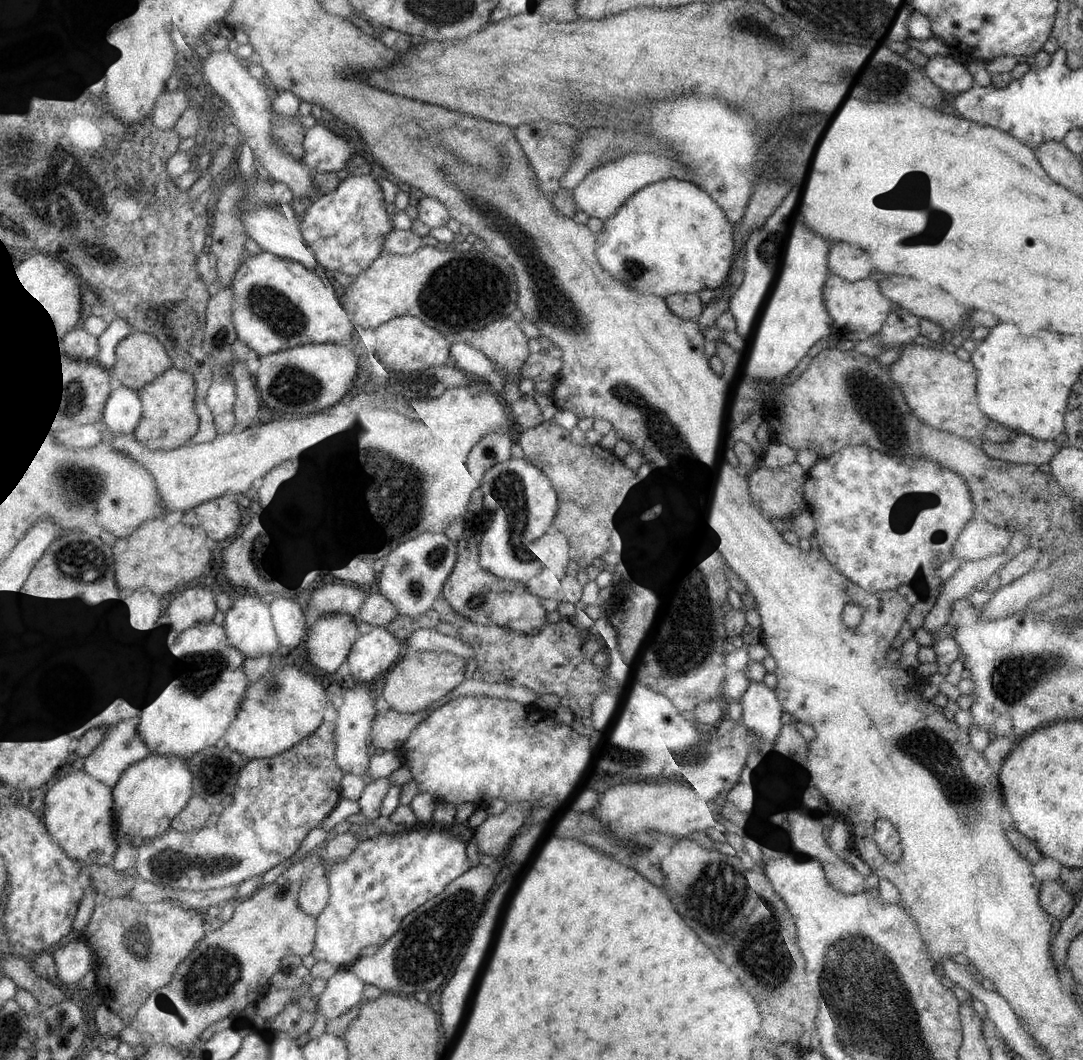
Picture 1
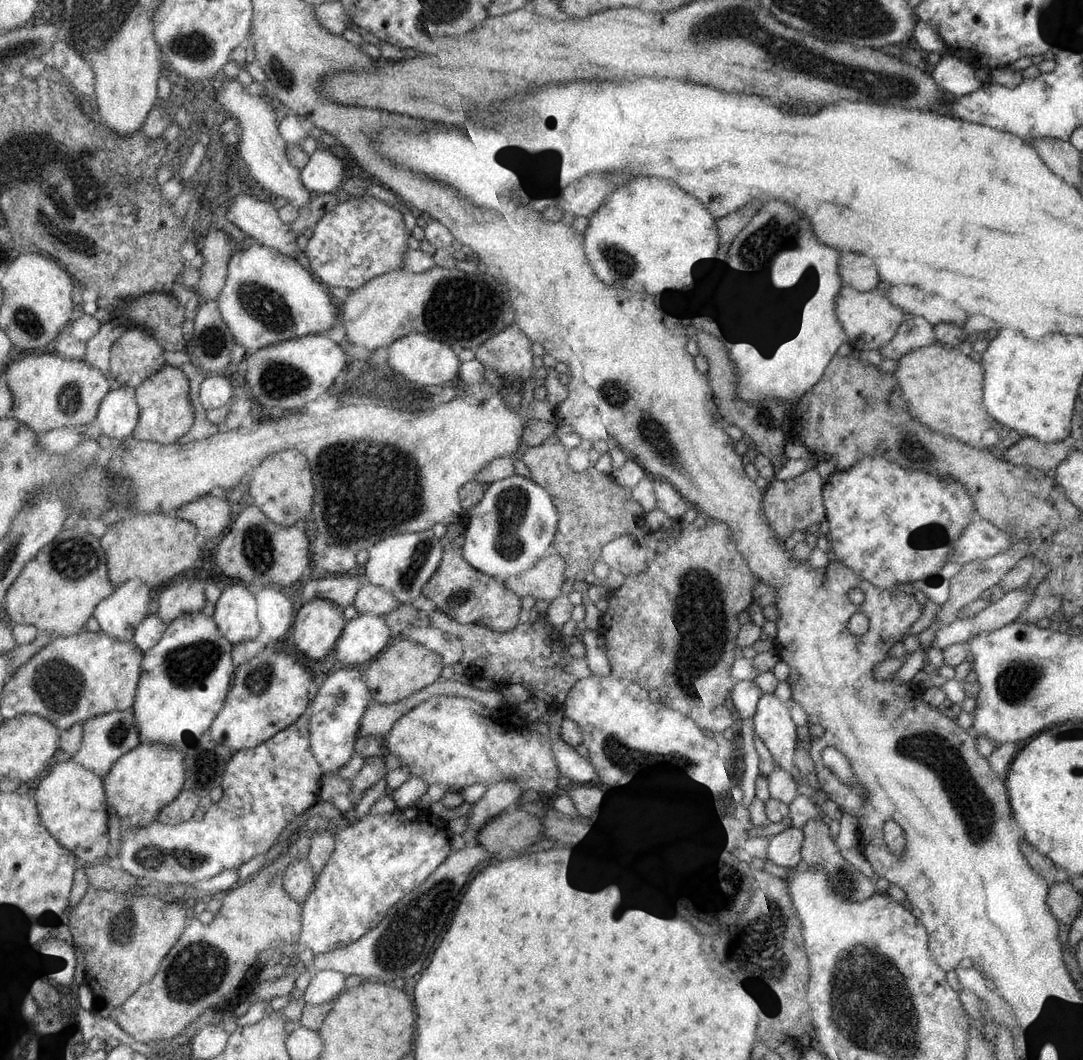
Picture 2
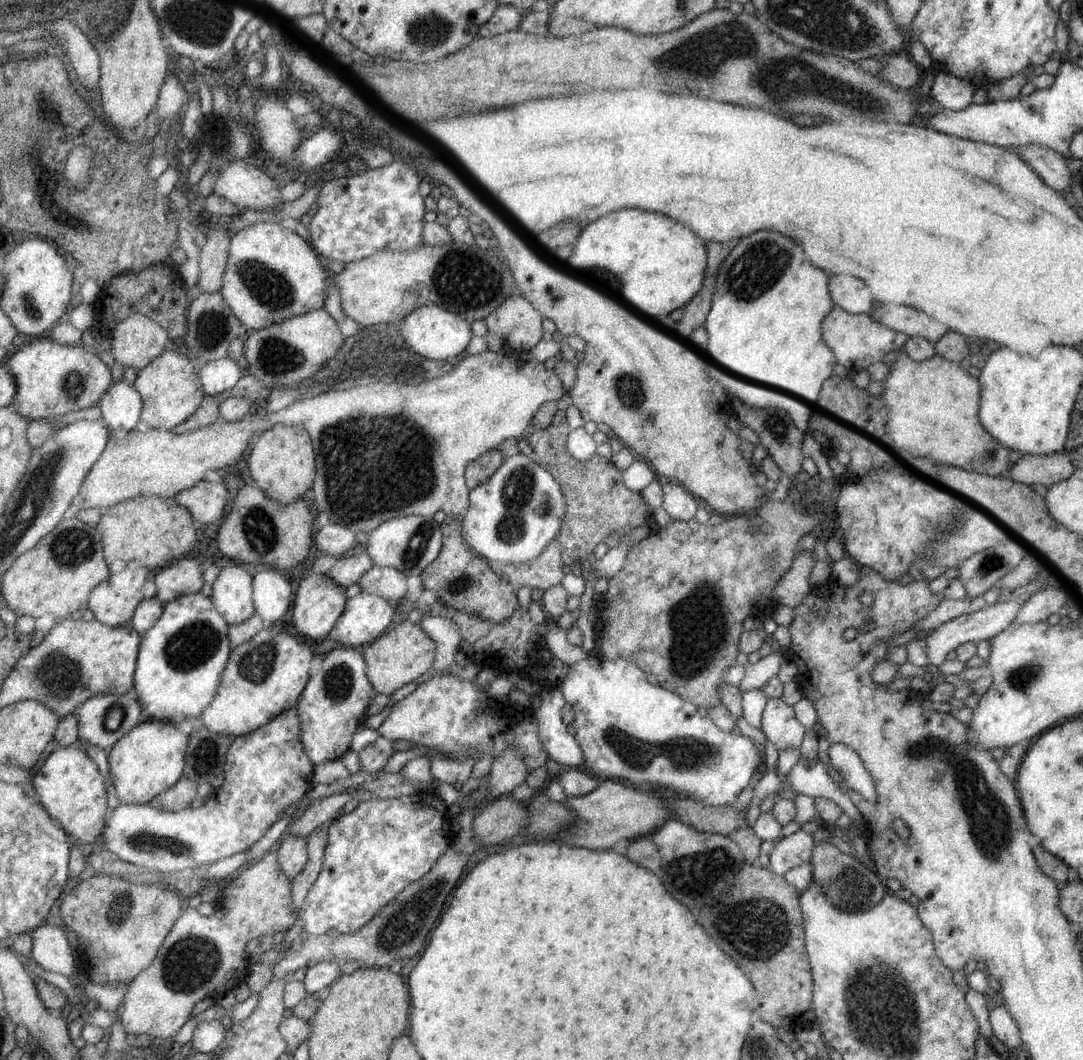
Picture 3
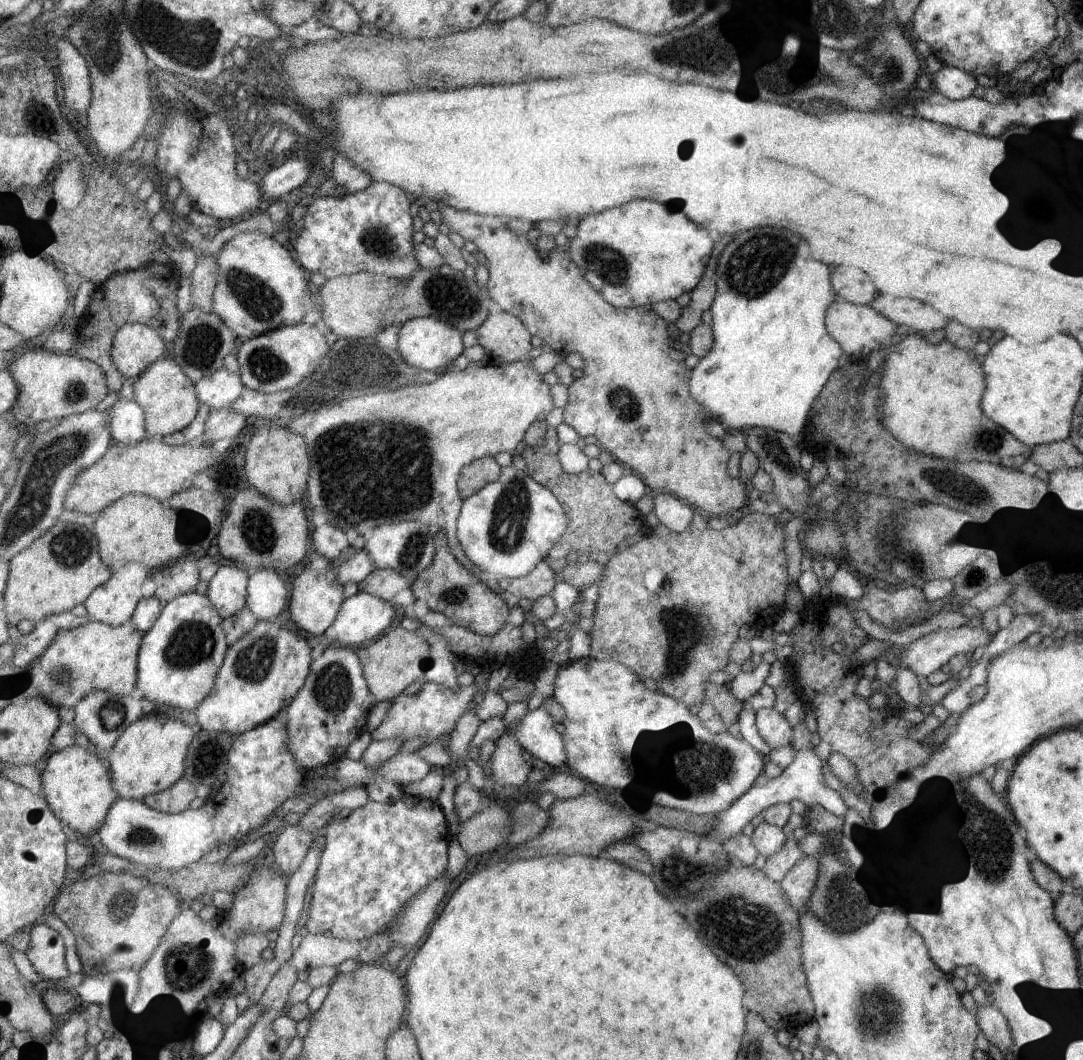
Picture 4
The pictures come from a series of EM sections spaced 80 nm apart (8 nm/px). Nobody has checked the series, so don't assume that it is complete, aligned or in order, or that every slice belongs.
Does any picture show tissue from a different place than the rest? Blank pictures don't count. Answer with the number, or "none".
none

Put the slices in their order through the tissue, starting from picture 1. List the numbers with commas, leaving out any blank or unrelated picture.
1, 2, 3, 4

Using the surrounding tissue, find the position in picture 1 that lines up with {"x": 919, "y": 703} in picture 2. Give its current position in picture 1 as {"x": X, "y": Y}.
{"x": 911, "y": 699}

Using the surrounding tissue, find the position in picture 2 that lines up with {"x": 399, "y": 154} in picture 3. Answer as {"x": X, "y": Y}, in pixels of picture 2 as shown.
{"x": 388, "y": 185}

